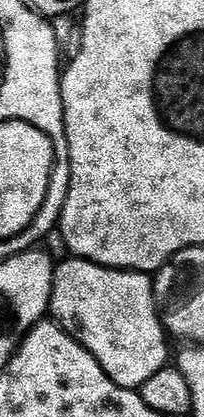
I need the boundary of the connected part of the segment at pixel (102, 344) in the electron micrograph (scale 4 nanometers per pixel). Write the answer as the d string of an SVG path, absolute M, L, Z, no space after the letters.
M69 257L54 268L49 314L121 387L140 389L148 377L167 366L168 331L154 308L154 285L149 274L102 267Z

